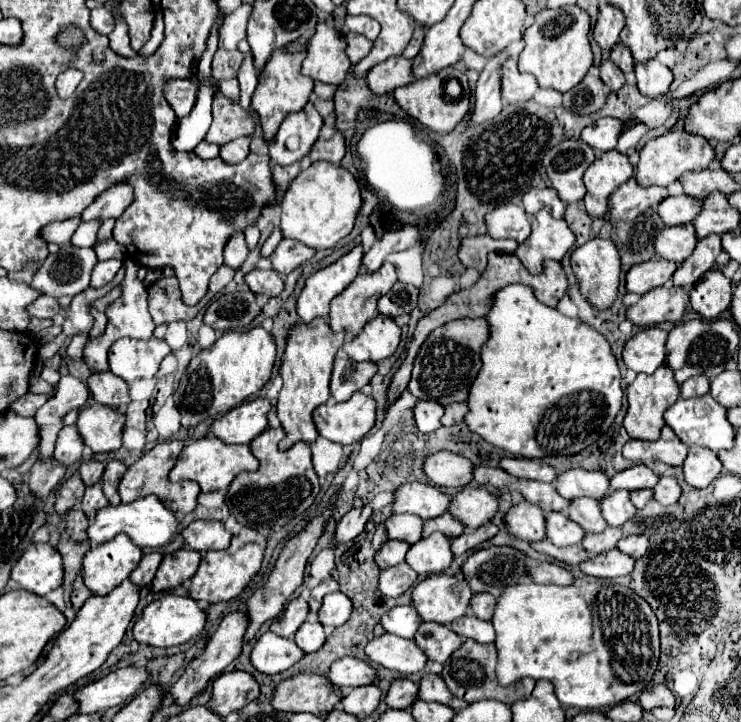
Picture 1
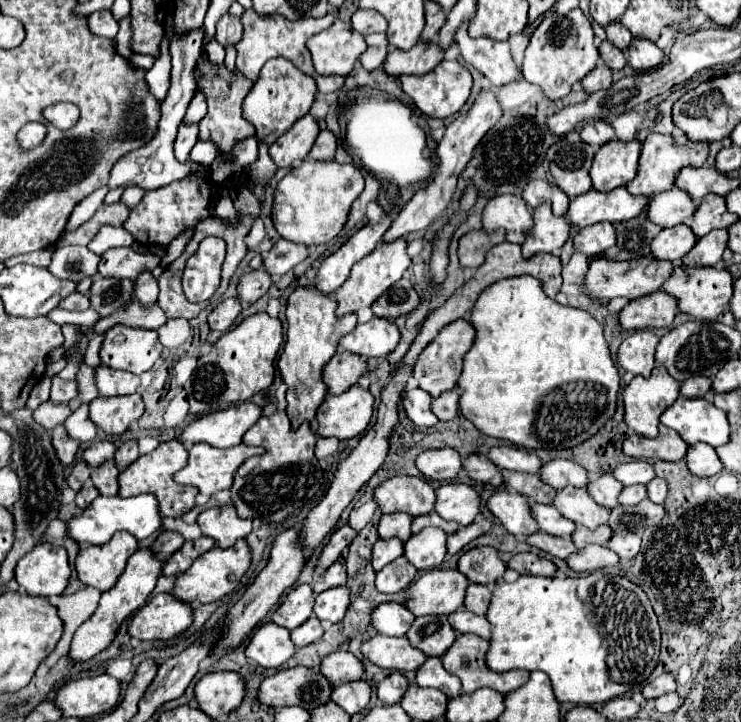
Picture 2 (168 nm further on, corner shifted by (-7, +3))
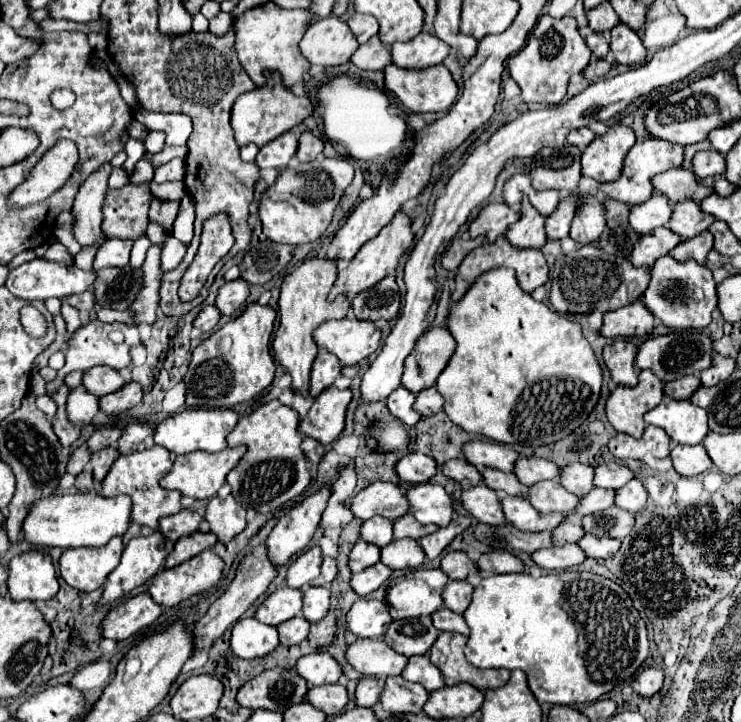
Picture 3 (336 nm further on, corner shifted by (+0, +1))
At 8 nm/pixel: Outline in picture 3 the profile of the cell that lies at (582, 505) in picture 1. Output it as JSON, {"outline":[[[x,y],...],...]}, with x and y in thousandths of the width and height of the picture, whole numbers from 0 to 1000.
{"outline":[[[750,663],[729,666],[713,675],[713,694],[731,711],[767,711],[772,702],[777,702],[777,691],[780,688],[764,680]]]}

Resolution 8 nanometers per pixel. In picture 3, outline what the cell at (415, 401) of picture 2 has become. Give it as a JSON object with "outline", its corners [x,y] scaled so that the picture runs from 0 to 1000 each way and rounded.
{"outline":[[[537,536],[537,539],[532,539],[532,542],[524,547],[521,558],[524,558],[526,572],[529,572],[532,578],[537,578],[543,586],[548,586],[548,589],[561,589],[570,575],[556,566],[559,553],[561,553],[561,547],[559,547],[556,542],[551,542],[551,539],[545,539],[545,536]]]}

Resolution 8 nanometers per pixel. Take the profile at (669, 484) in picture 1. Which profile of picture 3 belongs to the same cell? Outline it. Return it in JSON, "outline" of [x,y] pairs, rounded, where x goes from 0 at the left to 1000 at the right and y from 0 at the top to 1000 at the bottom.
{"outline":[[[850,663],[842,675],[837,675],[831,680],[831,688],[829,688],[829,699],[842,705],[842,708],[850,708],[850,711],[861,711],[869,697],[872,697],[872,677],[869,672],[861,666],[861,663]]]}

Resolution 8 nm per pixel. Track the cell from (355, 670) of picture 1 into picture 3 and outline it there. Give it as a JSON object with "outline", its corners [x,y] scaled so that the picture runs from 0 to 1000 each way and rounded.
{"outline":[[[418,904],[405,910],[399,918],[399,929],[408,940],[413,940],[421,949],[456,946],[462,935],[459,921],[445,904]]]}

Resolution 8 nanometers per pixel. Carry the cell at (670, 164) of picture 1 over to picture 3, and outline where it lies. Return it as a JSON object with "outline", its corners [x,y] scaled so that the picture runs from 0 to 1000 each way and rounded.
{"outline":[[[880,190],[861,193],[856,198],[856,204],[842,217],[839,245],[831,248],[831,251],[823,251],[823,253],[810,253],[807,256],[807,265],[812,270],[818,270],[823,276],[831,276],[831,278],[839,278],[845,284],[869,281],[872,276],[877,276],[883,270],[880,253],[877,253],[880,242],[888,242],[888,240],[896,240],[901,234],[918,231],[920,229],[920,220],[923,220],[923,212],[920,212],[920,204],[918,201],[910,201],[910,198],[901,198],[901,195],[893,195],[893,193],[880,193]]]}

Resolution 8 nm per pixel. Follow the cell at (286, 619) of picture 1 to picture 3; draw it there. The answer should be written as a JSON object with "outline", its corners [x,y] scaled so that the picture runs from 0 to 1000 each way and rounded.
{"outline":[[[375,813],[345,841],[343,855],[359,866],[375,868],[378,863],[405,852],[405,846],[408,846],[408,819],[391,813]]]}

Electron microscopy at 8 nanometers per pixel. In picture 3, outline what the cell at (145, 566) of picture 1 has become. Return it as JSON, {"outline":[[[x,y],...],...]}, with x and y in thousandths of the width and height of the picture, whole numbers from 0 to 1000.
{"outline":[[[246,705],[238,713],[221,716],[216,719],[216,735],[224,747],[229,749],[240,749],[246,741],[256,741],[262,735],[267,735],[267,727],[275,722],[275,713],[267,708],[256,708],[256,705]]]}

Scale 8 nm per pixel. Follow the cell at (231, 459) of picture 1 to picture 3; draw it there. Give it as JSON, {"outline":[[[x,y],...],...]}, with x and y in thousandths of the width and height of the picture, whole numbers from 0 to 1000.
{"outline":[[[321,616],[321,619],[305,619],[302,625],[294,627],[275,627],[275,625],[259,625],[254,630],[240,630],[235,636],[232,652],[221,658],[221,663],[216,663],[216,675],[219,677],[238,677],[243,680],[248,688],[259,688],[259,691],[283,691],[291,686],[291,680],[302,672],[305,658],[310,655],[313,647],[318,647],[318,641],[327,636],[332,619]]]}

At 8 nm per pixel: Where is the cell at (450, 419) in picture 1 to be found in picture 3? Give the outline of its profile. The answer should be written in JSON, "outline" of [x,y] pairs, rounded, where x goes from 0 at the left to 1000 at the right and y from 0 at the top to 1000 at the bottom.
{"outline":[[[578,536],[572,542],[567,542],[561,547],[561,555],[559,555],[559,566],[567,572],[567,575],[588,575],[594,566],[596,566],[596,547],[588,542],[588,536]]]}

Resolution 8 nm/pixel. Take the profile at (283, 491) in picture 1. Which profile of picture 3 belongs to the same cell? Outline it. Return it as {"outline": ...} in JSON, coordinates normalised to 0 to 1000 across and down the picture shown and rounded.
{"outline":[[[375,553],[345,564],[337,575],[329,575],[316,597],[305,605],[308,616],[332,616],[335,625],[321,644],[308,655],[305,666],[313,675],[313,686],[329,705],[348,711],[367,711],[381,699],[397,694],[418,669],[413,636],[405,622],[408,600],[402,597],[405,578],[397,566],[381,561]]]}

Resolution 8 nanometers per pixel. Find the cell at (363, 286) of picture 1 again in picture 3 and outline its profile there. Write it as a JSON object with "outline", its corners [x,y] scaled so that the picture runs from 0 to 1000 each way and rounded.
{"outline":[[[537,292],[532,298],[532,303],[505,328],[499,331],[497,337],[491,337],[486,342],[486,348],[480,350],[480,356],[475,356],[475,361],[470,361],[459,375],[456,375],[456,386],[445,403],[445,411],[443,414],[451,414],[453,409],[464,406],[470,409],[472,414],[478,414],[486,403],[497,400],[497,398],[505,398],[513,386],[518,386],[518,381],[524,381],[524,375],[529,370],[537,367],[543,350],[548,350],[548,345],[556,339],[556,331],[559,331],[559,323],[553,317],[553,301],[545,295],[545,292]]]}

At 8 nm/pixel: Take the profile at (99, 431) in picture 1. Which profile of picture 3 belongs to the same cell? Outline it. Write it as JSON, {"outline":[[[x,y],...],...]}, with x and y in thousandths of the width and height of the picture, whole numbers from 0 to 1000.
{"outline":[[[173,528],[173,530],[167,530],[165,539],[159,539],[159,542],[148,544],[148,547],[138,550],[135,553],[135,566],[143,569],[143,572],[148,572],[148,575],[165,572],[165,569],[170,569],[175,564],[189,561],[192,558],[192,547],[194,547],[194,542],[192,542],[189,530]]]}

